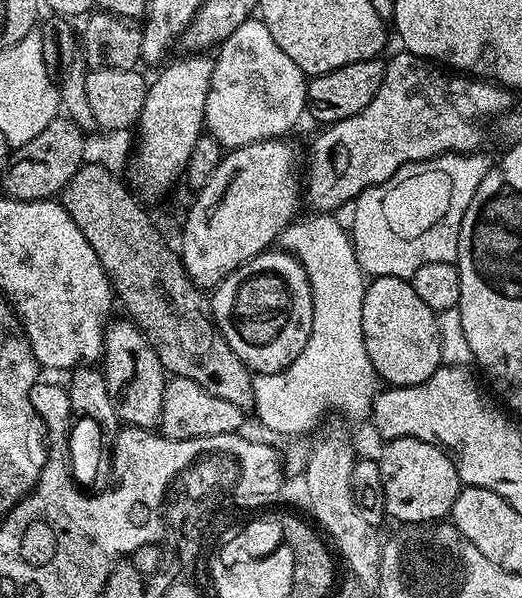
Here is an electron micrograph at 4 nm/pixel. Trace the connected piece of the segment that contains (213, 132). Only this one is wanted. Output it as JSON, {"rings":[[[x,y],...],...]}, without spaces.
{"rings":[[[251,19],[240,23],[228,39],[217,46],[214,57],[212,83],[208,87],[208,103],[204,103],[204,129],[209,136],[214,137],[223,150],[239,149],[257,141],[273,141],[287,136],[286,132],[297,123],[308,109],[306,99],[306,74],[280,51],[276,39],[272,39],[268,27],[260,19]]]}

